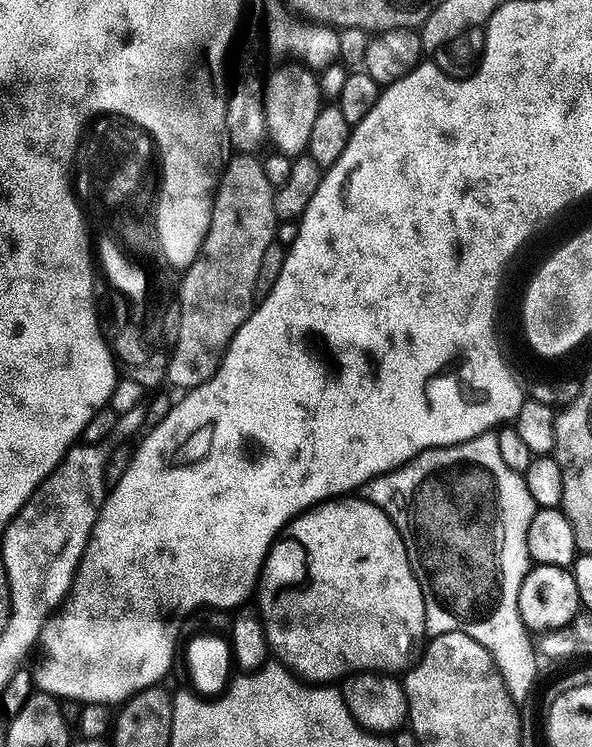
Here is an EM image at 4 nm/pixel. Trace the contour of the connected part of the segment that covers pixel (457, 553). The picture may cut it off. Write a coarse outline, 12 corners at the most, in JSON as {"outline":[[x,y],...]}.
{"outline":[[496,432],[365,482],[396,523],[429,637],[470,634],[513,700],[536,513]]}

